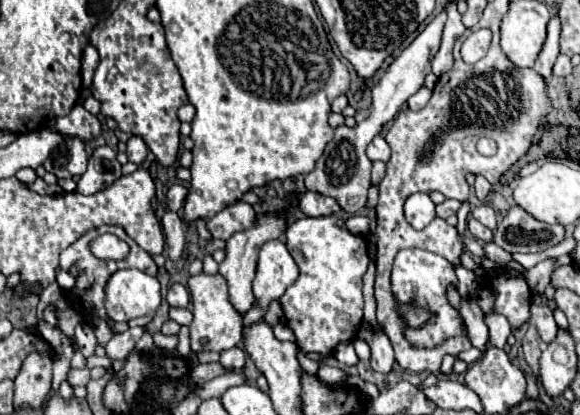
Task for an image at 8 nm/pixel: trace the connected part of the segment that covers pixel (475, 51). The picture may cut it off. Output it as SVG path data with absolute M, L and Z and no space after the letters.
M479 29L463 42L461 48L462 59L466 63L476 63L482 59L491 44L492 33L488 29Z

